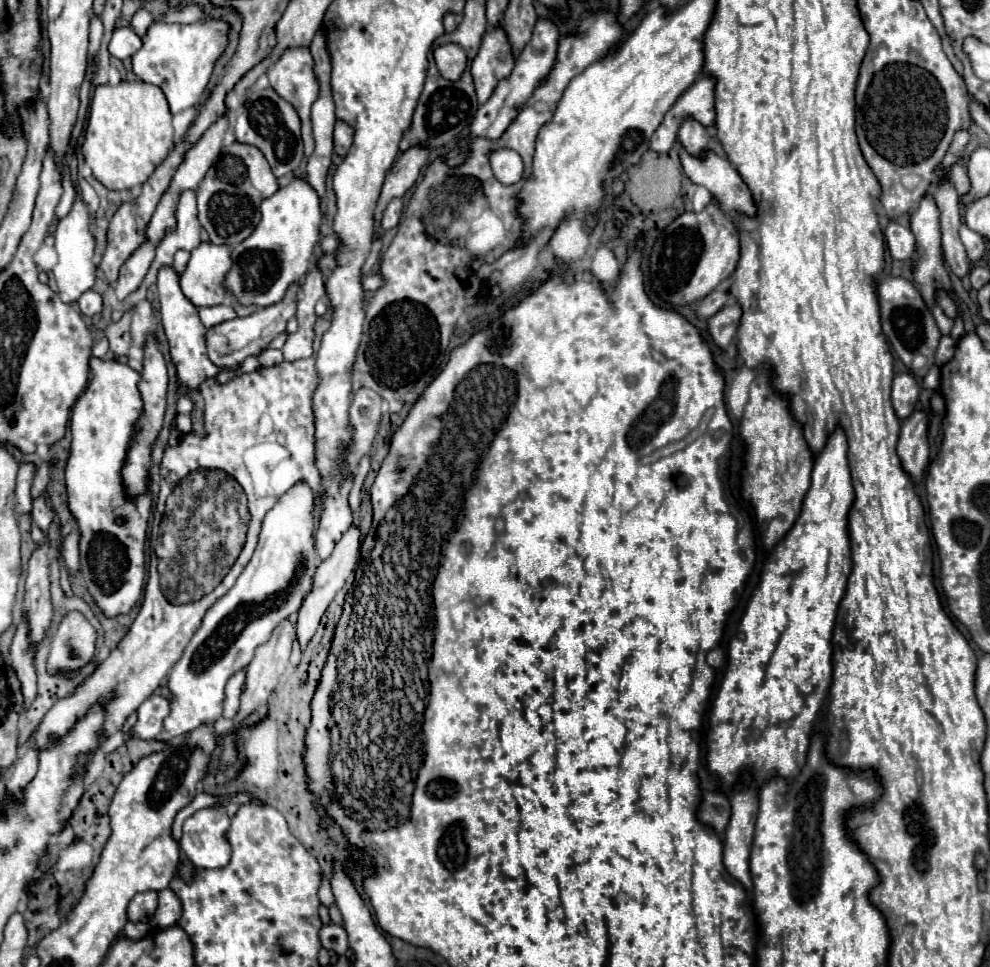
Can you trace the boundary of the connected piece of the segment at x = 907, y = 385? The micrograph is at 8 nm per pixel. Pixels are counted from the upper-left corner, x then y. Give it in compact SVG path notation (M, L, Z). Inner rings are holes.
M898 374L894 378L894 384L892 384L892 404L894 404L896 416L900 420L906 420L914 412L914 404L918 400L918 392L920 392L920 386L914 380L914 376Z

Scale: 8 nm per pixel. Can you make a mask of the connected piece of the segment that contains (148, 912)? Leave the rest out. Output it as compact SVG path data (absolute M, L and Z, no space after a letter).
M140 892L132 898L128 906L128 920L132 922L150 922L158 906L158 892Z

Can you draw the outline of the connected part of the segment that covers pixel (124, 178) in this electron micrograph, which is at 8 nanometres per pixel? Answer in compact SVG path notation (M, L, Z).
M120 82L118 86L96 86L92 102L90 102L90 120L84 134L82 156L86 164L92 168L98 182L102 182L108 190L130 190L132 186L144 184L158 164L162 164L168 152L174 146L174 130L172 130L172 114L168 110L168 102L164 102L164 94L156 90L156 86L148 86L146 82Z

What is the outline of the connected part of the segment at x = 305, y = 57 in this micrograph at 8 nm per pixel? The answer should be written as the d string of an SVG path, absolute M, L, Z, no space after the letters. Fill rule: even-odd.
M308 48L286 50L280 56L280 60L270 66L268 80L270 80L270 86L274 88L274 92L278 96L282 96L286 102L290 102L294 106L294 110L298 112L300 122L302 122L302 142L306 146L306 152L312 152L314 138L312 138L312 124L310 124L310 108L312 108L312 102L316 100L316 94L318 94L318 82L316 82L316 74L312 70L312 54L310 54L310 50Z

